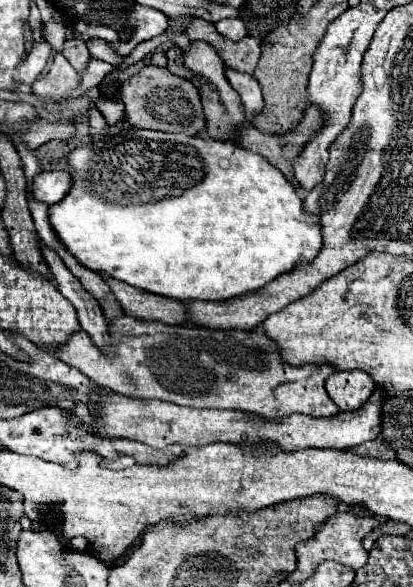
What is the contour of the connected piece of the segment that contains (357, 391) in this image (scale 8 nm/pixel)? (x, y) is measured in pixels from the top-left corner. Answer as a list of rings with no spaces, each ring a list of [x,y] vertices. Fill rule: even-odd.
[[[334,371],[326,379],[326,391],[340,411],[354,411],[368,401],[374,381],[364,371]]]

